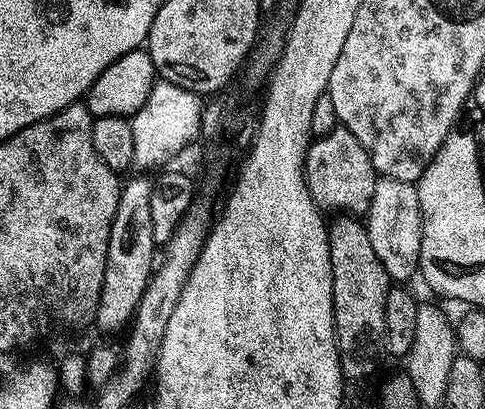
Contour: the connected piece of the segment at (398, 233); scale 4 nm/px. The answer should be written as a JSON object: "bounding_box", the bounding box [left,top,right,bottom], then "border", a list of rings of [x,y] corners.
{"bounding_box":[365,178,423,285],"border":[[[376,178],[373,201],[365,216],[365,226],[381,265],[385,265],[387,276],[399,285],[406,284],[406,279],[411,279],[414,275],[416,278],[423,236],[423,214],[419,204],[418,186],[396,179]]]}

